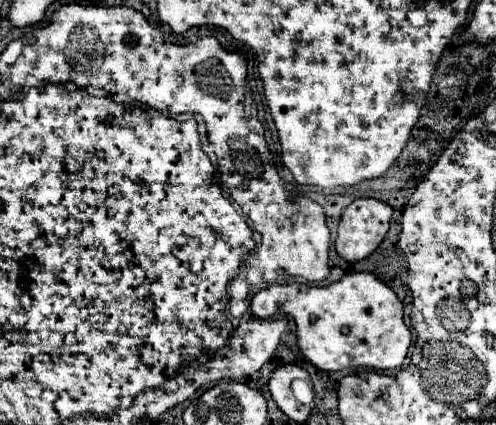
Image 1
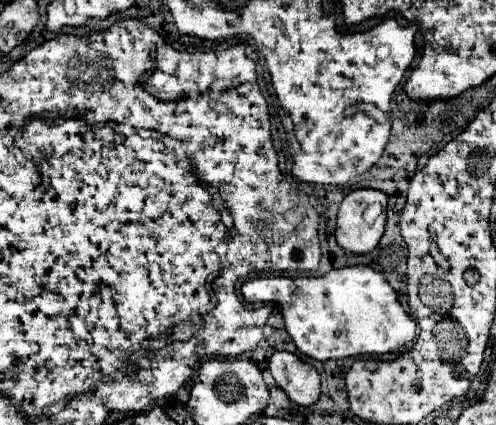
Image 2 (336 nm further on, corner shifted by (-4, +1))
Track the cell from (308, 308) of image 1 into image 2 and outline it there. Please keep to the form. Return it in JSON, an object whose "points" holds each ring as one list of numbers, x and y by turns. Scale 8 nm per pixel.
{"points":[[370,266,336,268,324,276,256,278,248,280,240,292,250,304,278,304,286,332,296,348,314,360,324,362,330,358,386,354,412,342,416,336,416,324,404,312,398,294,386,278]]}

